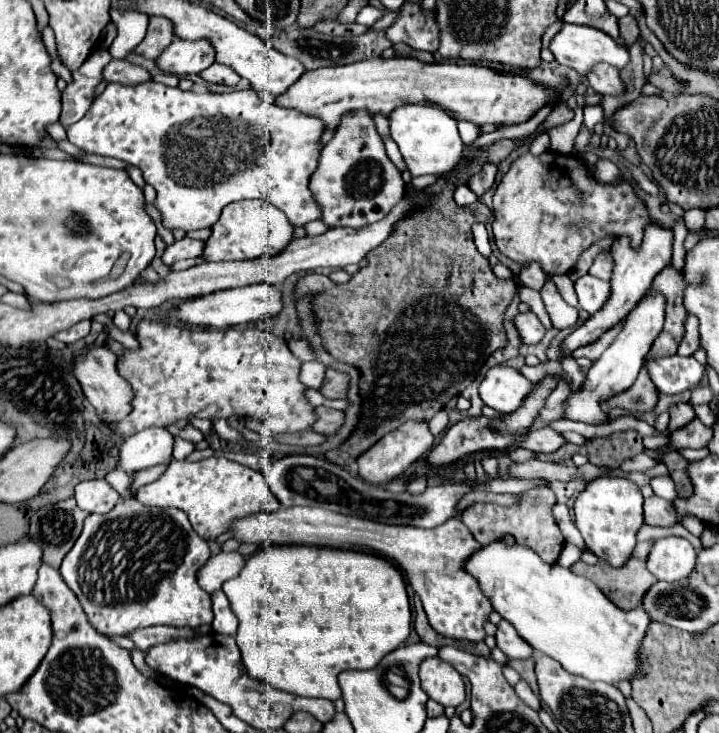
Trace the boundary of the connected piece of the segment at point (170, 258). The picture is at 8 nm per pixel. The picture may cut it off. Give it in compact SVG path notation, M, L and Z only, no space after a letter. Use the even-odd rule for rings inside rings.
M184 237L180 241L176 241L174 245L168 245L162 259L166 265L172 265L180 259L188 259L188 257L198 257L202 251L204 251L204 241L200 239L190 239L190 237Z

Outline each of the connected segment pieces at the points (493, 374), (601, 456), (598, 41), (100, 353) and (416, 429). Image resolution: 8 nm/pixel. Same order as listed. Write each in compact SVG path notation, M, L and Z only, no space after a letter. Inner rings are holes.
M494 365L480 383L480 399L498 413L514 411L530 393L532 383L514 367Z
M624 431L610 437L594 437L580 449L590 459L590 463L618 469L626 459L642 453L644 445L642 437L636 431Z
M564 23L562 31L558 31L556 37L550 41L550 51L554 53L554 57L560 65L572 67L580 75L586 75L596 63L608 63L616 69L624 69L630 65L630 51L626 47L616 43L616 39L610 39L610 35L606 35L604 31L594 29L594 27L586 27L586 25Z
M106 345L102 347L92 347L84 357L74 361L74 375L82 385L82 391L86 395L86 399L90 401L92 407L96 407L96 415L102 423L118 423L122 421L132 407L132 399L134 399L134 389L132 385L118 373L116 367L116 357L106 349Z
M406 421L398 429L386 433L376 445L358 457L358 473L368 483L380 485L400 477L414 461L418 461L434 443L434 435L428 429L428 421Z

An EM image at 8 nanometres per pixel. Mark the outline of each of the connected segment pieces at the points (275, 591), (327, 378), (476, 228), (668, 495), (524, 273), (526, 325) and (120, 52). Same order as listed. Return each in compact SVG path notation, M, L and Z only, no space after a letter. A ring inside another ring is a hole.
M272 545L256 551L238 577L224 583L224 593L238 617L236 641L250 677L294 695L338 699L338 673L376 667L378 659L402 645L410 633L412 613L404 577L398 567L374 553L312 545Z
M326 369L320 393L326 399L344 399L346 397L346 385L348 385L348 377L344 373L338 373L334 369Z
M475 223L472 226L472 235L477 250L484 255L484 257L490 257L492 249L490 249L490 243L488 243L488 231L486 231L485 224Z
M668 475L652 479L652 489L654 489L654 493L656 493L658 497L662 497L662 499L666 499L666 501L670 501L670 503L674 503L674 501L678 499L674 481L672 481Z
M528 263L528 265L522 267L522 271L520 271L520 281L522 281L526 287L530 287L530 289L540 291L542 285L548 281L548 277L546 277L546 273L544 273L542 269L538 269L536 263Z
M532 311L520 313L516 317L516 327L518 327L524 343L538 343L544 337L544 333L546 333L544 325L540 323L540 319Z
M116 9L112 11L112 21L116 25L116 39L110 45L110 55L114 59L124 59L146 35L148 27L148 15L136 13L136 11L124 11Z

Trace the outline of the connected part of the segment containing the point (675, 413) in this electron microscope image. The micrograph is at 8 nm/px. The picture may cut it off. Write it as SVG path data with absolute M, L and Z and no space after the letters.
M676 403L676 405L670 405L670 423L668 423L668 435L672 431L678 431L682 427L686 427L692 419L694 419L694 409L688 405L688 403Z

